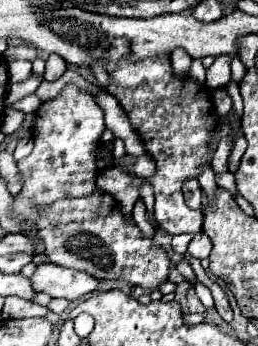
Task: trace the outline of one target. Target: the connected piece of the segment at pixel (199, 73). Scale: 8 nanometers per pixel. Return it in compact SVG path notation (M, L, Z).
M194 59L190 71L189 76L193 78L196 82L204 84L206 81L206 69L202 65L201 59Z

